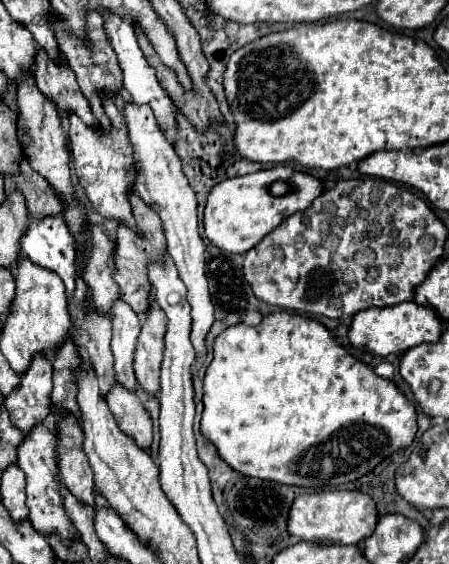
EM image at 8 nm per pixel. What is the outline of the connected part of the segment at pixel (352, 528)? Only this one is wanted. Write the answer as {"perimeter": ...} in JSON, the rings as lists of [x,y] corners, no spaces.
{"perimeter":[[[323,491],[295,497],[287,517],[287,531],[291,537],[301,541],[357,545],[361,539],[373,533],[375,523],[377,509],[369,495],[363,495],[359,491]]]}

